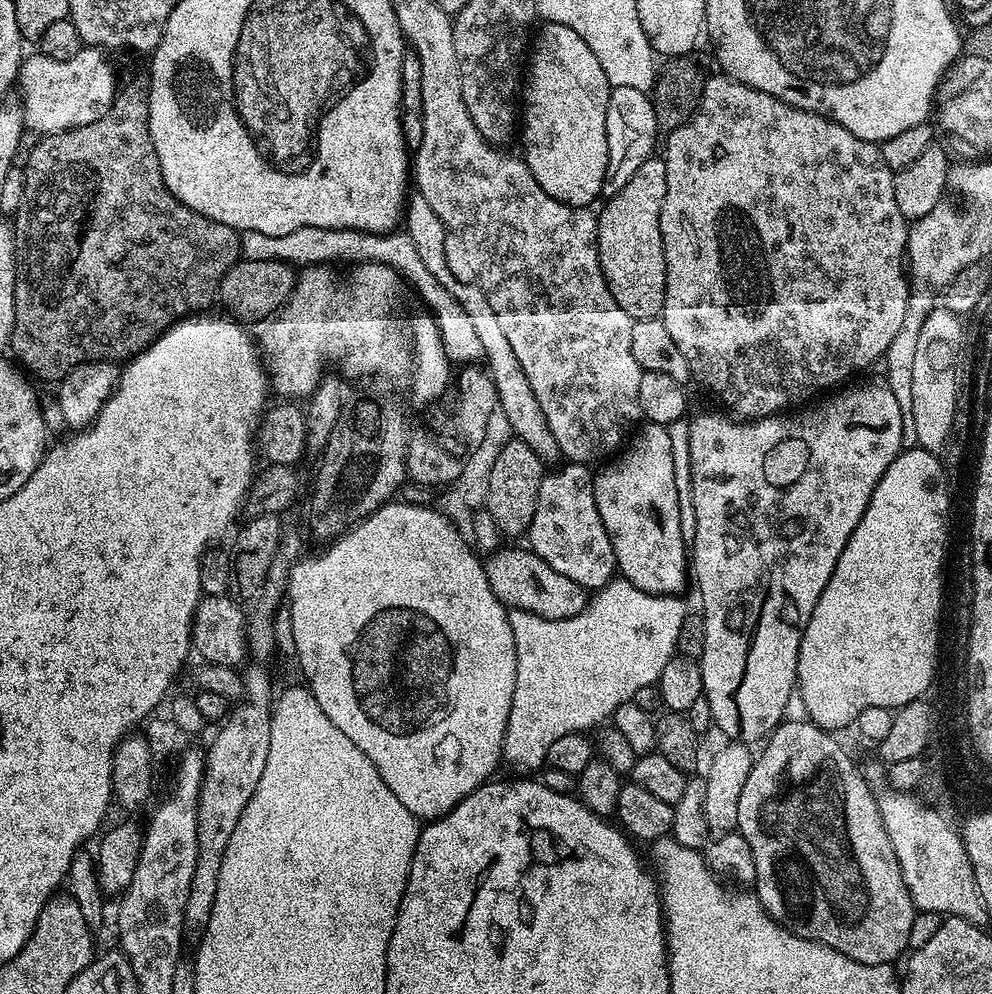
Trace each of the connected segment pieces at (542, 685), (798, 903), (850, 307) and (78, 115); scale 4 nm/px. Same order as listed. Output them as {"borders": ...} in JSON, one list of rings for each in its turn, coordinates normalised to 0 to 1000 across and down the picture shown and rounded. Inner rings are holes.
{"borders":[[[[625,579],[614,584],[608,592],[604,593],[579,622],[551,624],[533,616],[513,615],[512,625],[514,626],[514,634],[518,634],[518,650],[520,651],[520,693],[516,699],[514,722],[510,726],[507,764],[520,776],[517,778],[540,779],[540,776],[543,778],[549,772],[552,756],[560,743],[568,742],[569,739],[576,736],[592,737],[593,732],[599,731],[600,728],[605,730],[616,725],[619,714],[623,714],[623,710],[627,710],[632,704],[640,704],[643,694],[647,694],[647,690],[655,690],[664,685],[671,666],[681,658],[684,631],[688,630],[692,619],[692,613],[684,604],[685,602],[681,600],[657,600],[653,596],[643,594],[637,587]]],[[[797,722],[791,723],[787,727],[786,731],[781,736],[777,737],[773,741],[772,747],[769,749],[770,754],[766,759],[759,764],[758,774],[756,775],[755,783],[752,785],[751,791],[748,793],[748,799],[744,804],[744,823],[742,833],[744,837],[750,841],[752,847],[756,849],[756,857],[759,860],[760,875],[762,876],[762,884],[760,886],[760,900],[766,904],[767,911],[782,925],[787,932],[794,935],[800,942],[807,942],[814,946],[820,946],[821,948],[829,948],[833,952],[837,952],[841,956],[845,956],[849,960],[853,960],[853,964],[861,964],[862,970],[898,970],[905,967],[907,961],[910,963],[912,959],[916,957],[915,945],[917,944],[917,932],[921,928],[923,919],[925,916],[922,909],[919,908],[917,899],[913,895],[913,887],[909,883],[909,875],[907,874],[905,863],[901,859],[901,851],[897,847],[897,839],[893,839],[893,831],[889,827],[889,819],[887,818],[887,810],[885,808],[885,801],[879,798],[877,790],[871,786],[871,781],[866,777],[864,766],[858,765],[849,759],[848,752],[842,746],[842,742],[838,735],[826,732],[825,729],[816,726],[814,723],[807,722],[807,724],[797,724]]],[[[721,75],[711,79],[706,108],[691,125],[671,138],[670,145],[673,146],[667,153],[671,163],[671,199],[665,216],[671,260],[667,321],[683,352],[688,352],[699,383],[723,394],[731,408],[743,414],[739,414],[743,420],[781,419],[830,390],[842,391],[850,387],[854,378],[877,369],[882,362],[884,365],[897,344],[901,344],[901,336],[909,332],[909,320],[913,320],[915,311],[917,282],[913,277],[913,251],[917,225],[911,220],[909,211],[905,211],[905,203],[901,203],[901,174],[893,167],[880,142],[861,139],[857,131],[842,125],[834,117],[796,107],[768,91],[737,80],[735,76]]],[[[82,47],[75,58],[67,58],[67,62],[58,62],[54,58],[46,58],[39,54],[25,59],[20,65],[20,75],[18,77],[18,101],[22,106],[24,123],[29,130],[32,129],[36,135],[47,135],[49,133],[66,133],[79,127],[87,127],[103,115],[113,106],[113,101],[118,95],[119,84],[113,77],[113,68],[109,65],[109,60],[104,51],[100,48]]]]}

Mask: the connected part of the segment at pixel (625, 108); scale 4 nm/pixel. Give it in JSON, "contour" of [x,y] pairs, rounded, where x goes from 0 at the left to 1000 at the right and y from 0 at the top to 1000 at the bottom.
{"contour":[[[623,87],[613,94],[613,110],[611,111],[611,143],[613,144],[613,166],[609,176],[610,198],[617,197],[635,179],[639,179],[639,171],[647,167],[658,156],[657,148],[663,142],[661,132],[661,116],[654,94],[639,91],[635,87]]]}

